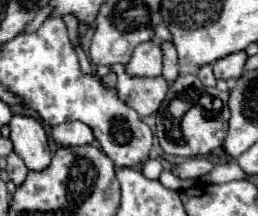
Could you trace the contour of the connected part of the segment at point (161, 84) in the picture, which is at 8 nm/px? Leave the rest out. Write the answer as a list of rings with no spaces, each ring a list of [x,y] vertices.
[[[122,64],[98,67],[97,76],[105,75],[109,70],[117,73],[117,85],[115,85],[117,97],[131,109],[135,109],[141,119],[155,113],[169,91],[163,77],[153,77],[153,79],[129,77]]]

